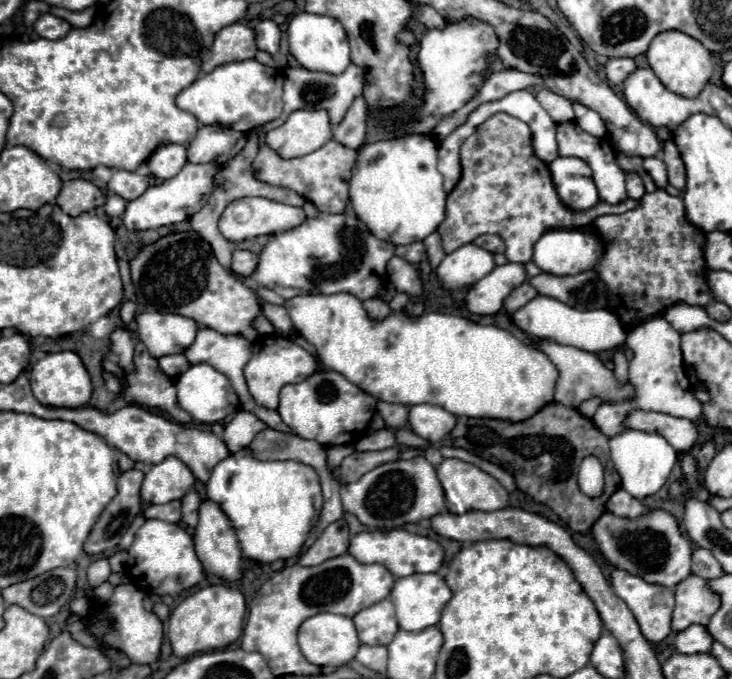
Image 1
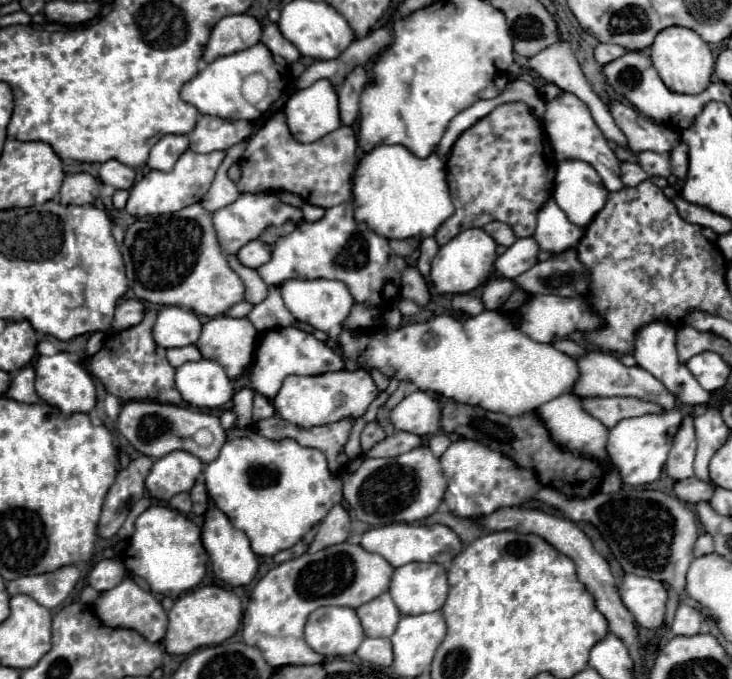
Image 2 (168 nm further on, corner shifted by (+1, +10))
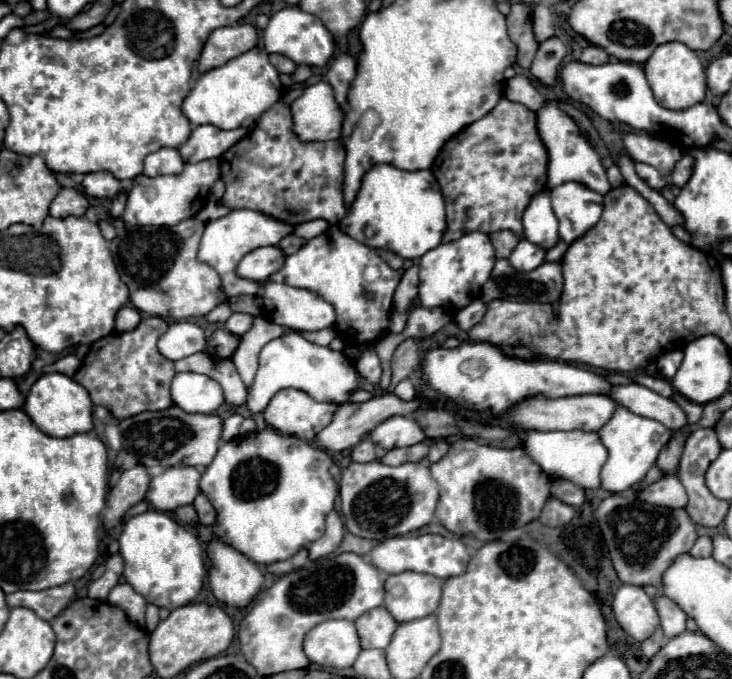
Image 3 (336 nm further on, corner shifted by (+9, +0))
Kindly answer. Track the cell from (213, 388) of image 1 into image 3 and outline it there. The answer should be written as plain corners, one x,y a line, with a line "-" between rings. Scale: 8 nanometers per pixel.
177,373
171,383
171,397
187,413
215,413
223,405
223,389
215,379
199,373

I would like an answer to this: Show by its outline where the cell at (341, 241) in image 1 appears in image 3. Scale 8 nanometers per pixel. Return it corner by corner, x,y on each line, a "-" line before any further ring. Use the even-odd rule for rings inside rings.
331,223
325,233
309,239
297,253
285,257
283,267
275,271
267,281
287,283
291,287
303,287
319,293
337,311
335,327
339,331
339,337
345,343
359,347
371,341
375,343
383,335
387,335
393,293
399,285
399,279
401,273
387,267
387,263
383,263
373,247
357,243
347,233
343,233
337,223
-
369,267
379,269
377,281
369,281
365,277
365,271

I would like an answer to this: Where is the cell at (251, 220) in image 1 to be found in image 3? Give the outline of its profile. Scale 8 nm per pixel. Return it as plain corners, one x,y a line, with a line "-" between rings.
235,209
229,215
207,223
205,233
201,237
201,247
199,247
197,257
203,263
209,263
219,273
227,297
233,297
233,295
257,295
259,293
259,283
249,281
249,279
239,279
235,275
237,263
249,251
253,251
257,247
265,247
265,245
277,245
289,233
293,233
293,227
289,223
283,223
279,219
271,219
269,215
263,215
259,211

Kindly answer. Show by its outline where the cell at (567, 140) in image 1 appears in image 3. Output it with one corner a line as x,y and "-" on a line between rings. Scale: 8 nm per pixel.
547,101
539,111
537,111
537,129
541,135
541,141
549,153
549,179
547,179
547,187
555,187
561,185
565,181
577,181
583,183
585,187
607,195
607,191
611,189
609,181
607,181
607,173
601,165
601,157
597,155
597,151
589,145
589,141
581,135
577,123
559,107
559,101

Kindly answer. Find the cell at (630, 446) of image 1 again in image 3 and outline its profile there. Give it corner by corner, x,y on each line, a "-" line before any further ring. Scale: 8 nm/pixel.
619,405
609,423
599,431
601,443
609,451
609,459
601,471
601,487
611,493
621,493
639,485
645,479
647,471
657,463
657,457
665,443
671,439
671,435
673,431
667,429
663,423
635,415

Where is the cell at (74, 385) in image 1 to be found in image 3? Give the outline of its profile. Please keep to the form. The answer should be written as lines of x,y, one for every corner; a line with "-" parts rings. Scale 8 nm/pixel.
43,373
29,389
29,395
25,399
25,411
33,419
33,423
51,437
69,437
93,429
93,403
87,389
63,373

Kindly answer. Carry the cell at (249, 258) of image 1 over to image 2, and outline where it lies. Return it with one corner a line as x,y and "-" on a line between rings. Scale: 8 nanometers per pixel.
255,239
255,241
249,241
247,245
243,245
237,253
237,259
245,265
245,267
251,267
251,269
259,269
261,265
265,265
269,259
271,259
271,245

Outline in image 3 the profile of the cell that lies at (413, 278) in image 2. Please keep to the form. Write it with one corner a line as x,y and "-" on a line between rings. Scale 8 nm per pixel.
411,305
407,309
407,327
403,335
405,337
431,337
449,321
451,317
441,307
429,309
423,305

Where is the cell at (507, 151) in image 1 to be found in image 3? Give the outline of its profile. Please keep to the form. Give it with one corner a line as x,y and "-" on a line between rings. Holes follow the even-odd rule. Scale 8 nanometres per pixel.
503,97
493,111
467,125
459,135
451,137
443,145
431,171
439,181
447,209
447,231
443,235
443,243
461,239
473,231
493,233
499,229
511,229
513,233
521,233
521,215
525,205
515,209
505,207
505,217
497,217
493,213
493,205
509,195
509,191
515,193
515,199
527,193
529,203
531,195
537,195
547,187
547,151
537,133
535,113
525,105
-
527,165
533,165
533,177
525,177

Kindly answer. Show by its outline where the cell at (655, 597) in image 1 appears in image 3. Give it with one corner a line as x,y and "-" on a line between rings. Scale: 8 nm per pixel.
621,585
613,597
613,613
623,631
637,641
647,639
659,625
655,603
641,587

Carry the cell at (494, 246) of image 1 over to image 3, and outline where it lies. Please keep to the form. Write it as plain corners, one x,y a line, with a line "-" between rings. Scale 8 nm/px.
497,231
489,235
493,247
495,247
495,255
497,257
509,257
511,251
515,249
515,245
519,243
519,237
515,237
511,231

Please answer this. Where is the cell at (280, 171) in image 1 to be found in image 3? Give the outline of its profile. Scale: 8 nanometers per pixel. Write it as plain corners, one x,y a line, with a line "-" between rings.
281,101
265,111
257,127
241,139
235,147
221,155
221,179
225,181
223,203
231,209
253,209
265,215
271,215
289,225
299,225
313,219
325,219
327,223
339,223
345,215
343,201
343,163
345,147
341,141
323,141
323,143
301,143
291,131
291,113

